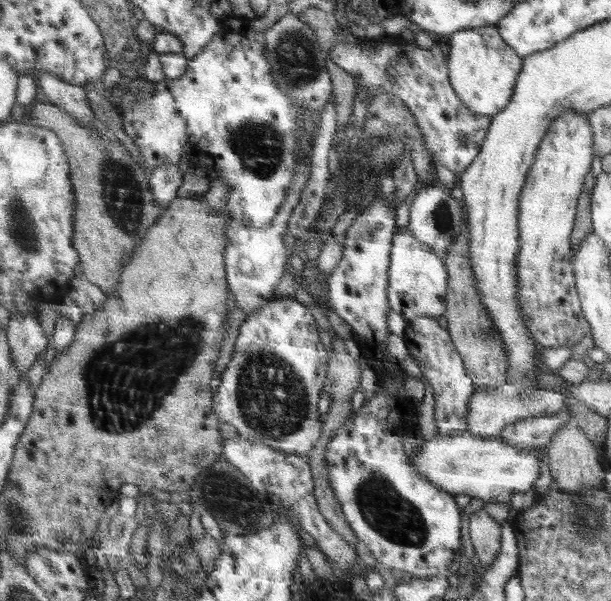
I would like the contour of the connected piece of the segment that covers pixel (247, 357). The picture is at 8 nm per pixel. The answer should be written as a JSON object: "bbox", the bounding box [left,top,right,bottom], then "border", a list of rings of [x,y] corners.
{"bbox":[214,298,328,454],"border":[[[293,298],[271,299],[258,312],[247,315],[239,327],[234,349],[221,383],[214,395],[214,414],[222,424],[230,424],[239,436],[264,442],[272,448],[296,454],[307,454],[319,439],[317,401],[327,373],[328,352],[325,350],[317,322],[303,303]]]}

